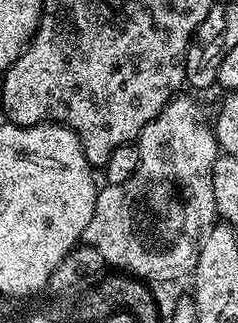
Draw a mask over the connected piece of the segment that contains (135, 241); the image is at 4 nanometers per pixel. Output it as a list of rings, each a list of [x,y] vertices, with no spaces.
[[[179,95],[174,97],[160,111],[160,115],[156,115],[156,119],[152,119],[142,128],[142,134],[139,135],[136,142],[140,151],[140,167],[136,167],[136,175],[132,175],[132,179],[128,179],[128,183],[120,183],[119,185],[103,184],[97,190],[98,198],[96,199],[96,207],[92,211],[92,223],[88,223],[85,244],[91,245],[96,251],[100,251],[100,255],[104,255],[107,266],[116,268],[126,275],[133,275],[139,279],[145,279],[147,282],[154,281],[174,281],[177,277],[193,274],[198,256],[202,250],[202,240],[205,239],[207,233],[214,228],[216,224],[216,210],[214,207],[214,188],[212,187],[212,171],[214,170],[214,160],[220,156],[218,148],[218,140],[214,138],[214,130],[202,122],[202,117],[198,114],[198,105],[190,97]]]

